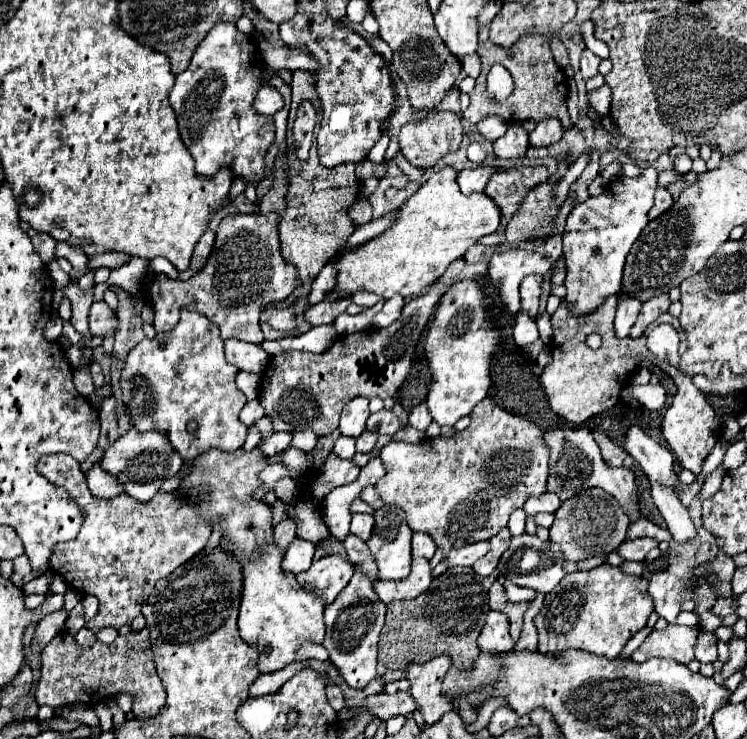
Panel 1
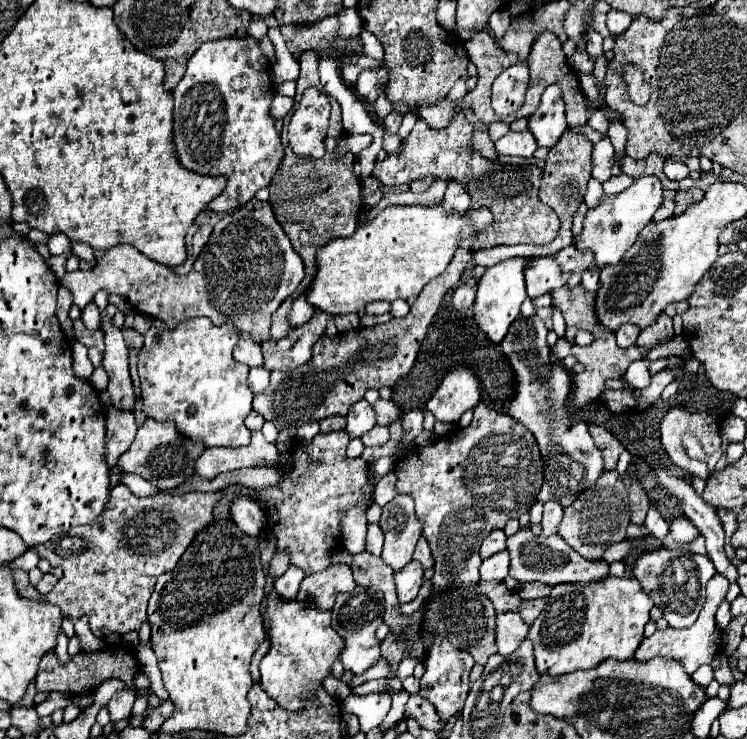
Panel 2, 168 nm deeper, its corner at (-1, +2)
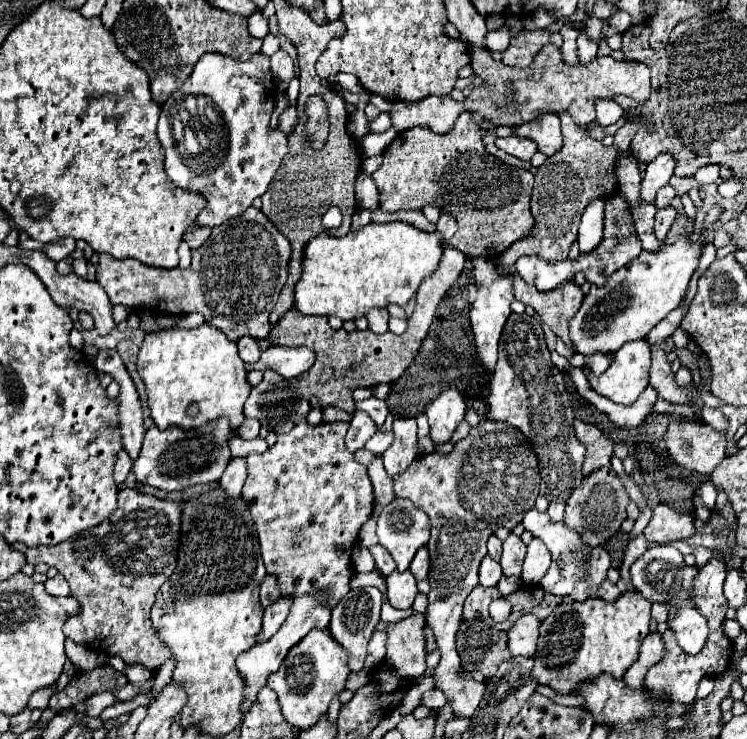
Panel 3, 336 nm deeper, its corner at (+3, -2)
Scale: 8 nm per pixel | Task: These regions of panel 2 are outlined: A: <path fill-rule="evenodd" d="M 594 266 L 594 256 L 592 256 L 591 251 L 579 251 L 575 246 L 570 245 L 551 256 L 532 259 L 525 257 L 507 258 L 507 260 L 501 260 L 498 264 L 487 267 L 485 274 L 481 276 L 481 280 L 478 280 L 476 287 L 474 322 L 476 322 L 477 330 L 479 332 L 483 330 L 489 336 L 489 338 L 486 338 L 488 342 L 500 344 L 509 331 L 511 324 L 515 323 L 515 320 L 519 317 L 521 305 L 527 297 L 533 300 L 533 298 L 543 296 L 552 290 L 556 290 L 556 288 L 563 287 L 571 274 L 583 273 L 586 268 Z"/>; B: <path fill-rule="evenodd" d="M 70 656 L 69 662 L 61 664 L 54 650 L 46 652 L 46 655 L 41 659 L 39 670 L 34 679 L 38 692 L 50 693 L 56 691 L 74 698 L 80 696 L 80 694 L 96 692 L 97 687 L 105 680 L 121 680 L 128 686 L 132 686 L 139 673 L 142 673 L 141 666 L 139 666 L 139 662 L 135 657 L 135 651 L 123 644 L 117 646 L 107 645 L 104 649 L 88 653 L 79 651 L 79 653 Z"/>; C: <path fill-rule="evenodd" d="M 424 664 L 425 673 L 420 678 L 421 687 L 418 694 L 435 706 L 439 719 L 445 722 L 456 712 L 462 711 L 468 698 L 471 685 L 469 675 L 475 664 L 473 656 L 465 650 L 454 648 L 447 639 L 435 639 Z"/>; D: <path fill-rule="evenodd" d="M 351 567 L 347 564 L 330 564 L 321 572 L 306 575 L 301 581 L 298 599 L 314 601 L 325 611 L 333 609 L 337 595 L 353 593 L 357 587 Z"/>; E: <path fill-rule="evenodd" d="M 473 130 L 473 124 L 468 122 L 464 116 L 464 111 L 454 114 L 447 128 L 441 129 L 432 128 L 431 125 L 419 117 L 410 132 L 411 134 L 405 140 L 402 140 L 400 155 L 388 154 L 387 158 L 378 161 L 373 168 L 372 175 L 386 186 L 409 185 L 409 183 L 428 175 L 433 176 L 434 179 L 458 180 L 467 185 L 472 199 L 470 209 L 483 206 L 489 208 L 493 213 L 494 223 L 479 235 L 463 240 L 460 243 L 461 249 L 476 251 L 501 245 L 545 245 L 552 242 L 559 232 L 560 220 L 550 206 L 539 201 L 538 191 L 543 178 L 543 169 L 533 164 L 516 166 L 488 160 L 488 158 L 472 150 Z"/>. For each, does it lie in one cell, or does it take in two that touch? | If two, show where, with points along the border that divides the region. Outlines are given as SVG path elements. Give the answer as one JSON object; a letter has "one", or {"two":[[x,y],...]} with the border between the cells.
{"A":{"two":[[530,259],[523,271],[525,293],[527,296]]},"B":"one","C":"one","D":"one","E":"one"}

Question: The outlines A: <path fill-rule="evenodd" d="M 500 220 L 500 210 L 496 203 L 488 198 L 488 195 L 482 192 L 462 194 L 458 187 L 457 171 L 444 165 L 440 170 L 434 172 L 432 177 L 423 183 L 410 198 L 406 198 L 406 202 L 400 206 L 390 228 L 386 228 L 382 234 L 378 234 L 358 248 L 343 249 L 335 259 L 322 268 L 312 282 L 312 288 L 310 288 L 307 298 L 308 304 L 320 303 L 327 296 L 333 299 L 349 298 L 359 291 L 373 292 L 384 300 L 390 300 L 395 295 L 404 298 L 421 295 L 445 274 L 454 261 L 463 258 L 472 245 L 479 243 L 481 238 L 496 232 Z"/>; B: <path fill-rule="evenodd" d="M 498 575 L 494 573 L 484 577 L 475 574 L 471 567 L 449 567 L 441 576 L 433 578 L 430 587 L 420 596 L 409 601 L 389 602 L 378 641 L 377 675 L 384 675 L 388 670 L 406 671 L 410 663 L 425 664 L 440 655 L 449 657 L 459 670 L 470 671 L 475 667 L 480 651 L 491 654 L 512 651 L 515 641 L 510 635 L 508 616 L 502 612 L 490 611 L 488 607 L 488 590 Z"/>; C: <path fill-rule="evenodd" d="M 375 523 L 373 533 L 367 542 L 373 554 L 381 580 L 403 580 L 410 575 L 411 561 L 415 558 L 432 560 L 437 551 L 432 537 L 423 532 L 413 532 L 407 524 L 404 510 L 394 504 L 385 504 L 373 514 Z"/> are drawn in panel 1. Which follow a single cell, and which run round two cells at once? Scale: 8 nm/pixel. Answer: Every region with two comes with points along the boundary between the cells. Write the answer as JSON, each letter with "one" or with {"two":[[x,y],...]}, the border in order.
{"A":{"two":[[335,259],[333,263],[336,273],[335,280],[327,295]]},"B":{"two":[[489,610],[476,641],[481,650]]},"C":{"two":[[413,532],[410,544],[412,559]]}}

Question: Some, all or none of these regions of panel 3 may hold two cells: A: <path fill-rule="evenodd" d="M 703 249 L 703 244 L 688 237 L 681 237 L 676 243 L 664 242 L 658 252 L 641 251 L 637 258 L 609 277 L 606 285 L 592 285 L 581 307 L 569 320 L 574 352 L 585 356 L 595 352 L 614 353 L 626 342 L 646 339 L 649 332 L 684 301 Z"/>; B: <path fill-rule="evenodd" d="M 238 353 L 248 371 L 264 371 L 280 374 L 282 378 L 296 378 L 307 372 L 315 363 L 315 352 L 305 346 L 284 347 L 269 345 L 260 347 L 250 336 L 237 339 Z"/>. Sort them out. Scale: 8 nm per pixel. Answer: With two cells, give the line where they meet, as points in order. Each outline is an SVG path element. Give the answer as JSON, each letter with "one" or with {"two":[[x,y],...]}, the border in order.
{"A":"one","B":{"two":[[263,348],[257,361],[244,363]]}}

